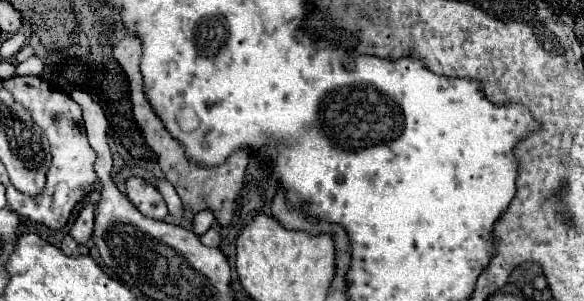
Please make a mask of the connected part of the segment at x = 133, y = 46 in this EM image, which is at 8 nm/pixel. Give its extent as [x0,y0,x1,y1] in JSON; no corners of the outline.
[113,36,249,224]

